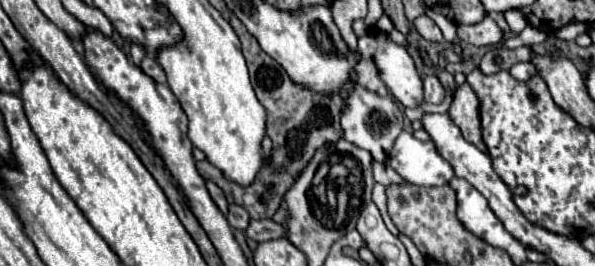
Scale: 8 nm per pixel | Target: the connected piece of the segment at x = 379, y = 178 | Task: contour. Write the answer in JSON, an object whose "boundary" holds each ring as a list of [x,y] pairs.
{"boundary":[[[374,162],[374,180],[384,186],[388,186],[392,182],[396,182],[396,184],[404,182],[388,164],[380,164],[380,162]]]}

